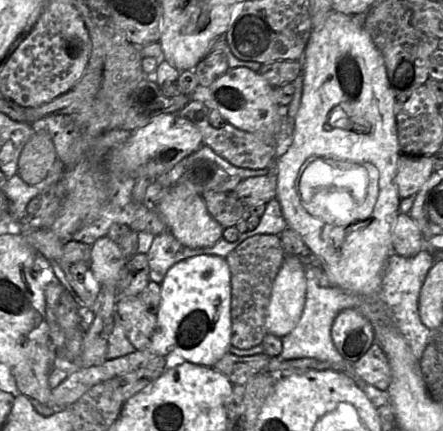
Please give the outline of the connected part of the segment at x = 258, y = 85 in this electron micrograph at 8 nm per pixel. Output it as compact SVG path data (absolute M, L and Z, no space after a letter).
M245 67L229 68L211 85L199 85L190 95L191 100L202 101L216 109L227 123L248 132L272 134L275 139L283 126L283 117L287 115L287 107L274 101L273 87L257 71Z

